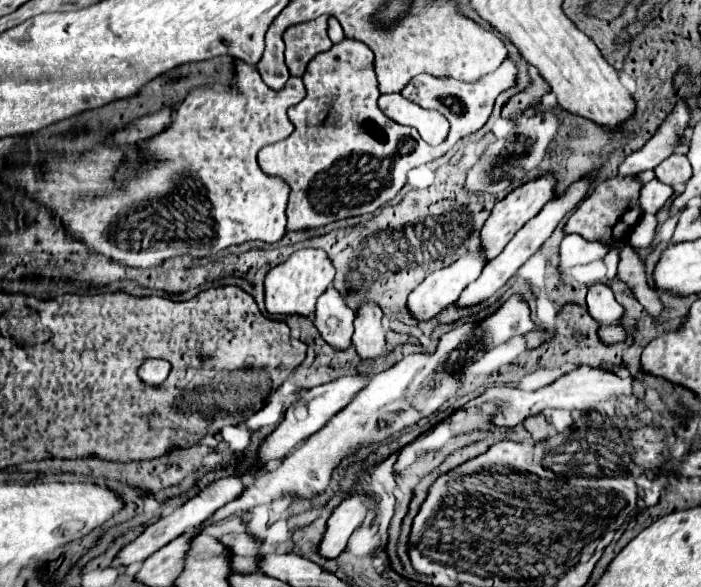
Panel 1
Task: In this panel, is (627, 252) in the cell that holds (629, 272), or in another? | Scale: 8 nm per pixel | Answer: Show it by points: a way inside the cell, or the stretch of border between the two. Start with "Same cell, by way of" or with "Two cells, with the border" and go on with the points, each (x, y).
Same cell, by way of (628, 262)

